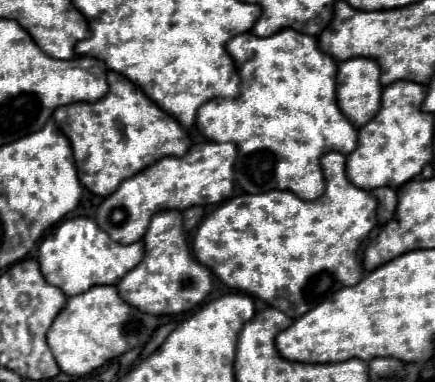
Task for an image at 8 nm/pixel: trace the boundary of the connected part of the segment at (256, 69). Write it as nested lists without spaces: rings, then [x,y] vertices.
[[[282,29],[274,37],[254,37],[252,33],[242,33],[228,41],[226,51],[234,59],[234,65],[236,65],[236,71],[240,77],[240,95],[236,99],[212,99],[212,101],[204,103],[196,117],[198,131],[210,141],[230,141],[236,145],[238,155],[236,155],[236,163],[234,163],[234,175],[236,175],[236,183],[246,193],[264,193],[264,191],[272,191],[272,189],[286,189],[286,191],[296,193],[300,199],[308,199],[308,201],[318,199],[324,193],[324,175],[320,169],[320,157],[328,151],[338,151],[342,155],[348,155],[356,149],[356,129],[354,129],[354,125],[350,125],[350,121],[346,121],[346,117],[342,117],[342,111],[336,105],[336,79],[334,79],[336,77],[336,61],[330,61],[330,57],[326,57],[326,53],[322,53],[318,49],[316,37],[298,33],[294,29]]]

